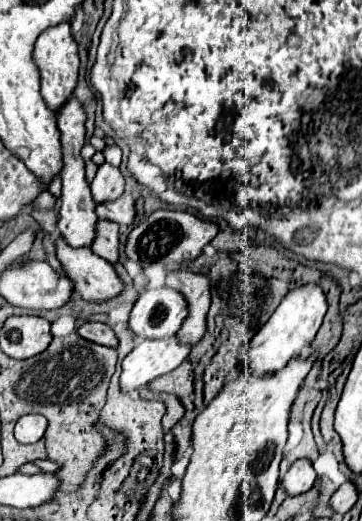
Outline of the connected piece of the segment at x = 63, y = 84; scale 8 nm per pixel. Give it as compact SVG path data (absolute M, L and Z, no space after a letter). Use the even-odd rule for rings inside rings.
M55 25L47 31L43 31L35 43L35 63L41 73L41 95L47 103L47 107L57 113L73 95L73 89L77 85L79 75L79 55L77 55L77 43L71 35L71 27L67 25Z

